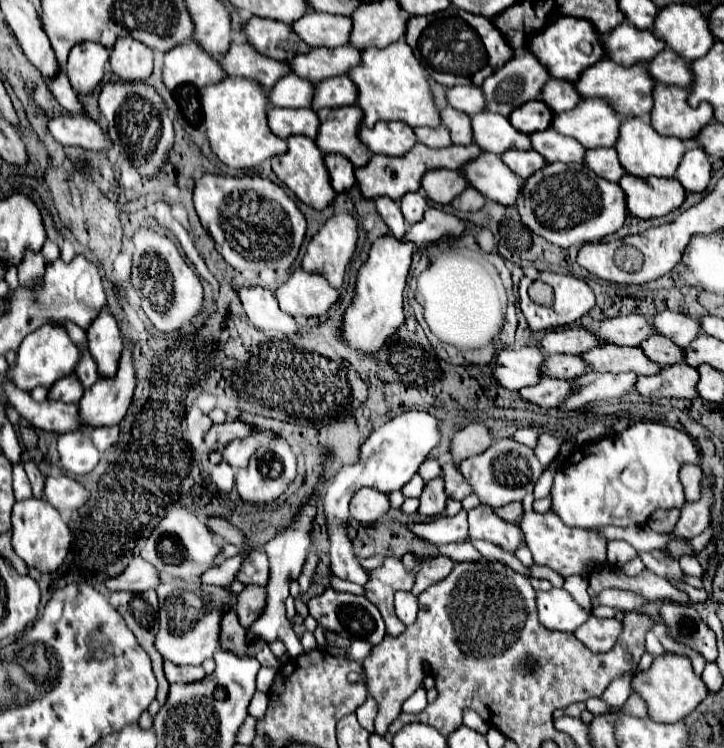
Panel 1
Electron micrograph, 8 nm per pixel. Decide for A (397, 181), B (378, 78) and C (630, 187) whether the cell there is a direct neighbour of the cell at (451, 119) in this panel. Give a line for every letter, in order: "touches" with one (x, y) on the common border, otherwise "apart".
A: touches (462, 144)
B: touches (439, 118)
C: apart

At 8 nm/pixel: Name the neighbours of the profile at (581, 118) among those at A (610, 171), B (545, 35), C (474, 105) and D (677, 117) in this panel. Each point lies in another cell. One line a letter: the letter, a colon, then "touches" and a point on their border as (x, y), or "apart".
A: touches (598, 147)
B: apart
C: apart
D: apart

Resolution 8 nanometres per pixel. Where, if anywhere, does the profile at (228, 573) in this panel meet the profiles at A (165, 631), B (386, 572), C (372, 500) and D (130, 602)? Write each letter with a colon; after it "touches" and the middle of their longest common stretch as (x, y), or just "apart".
A: touches (210, 585)
B: apart
C: apart
D: apart

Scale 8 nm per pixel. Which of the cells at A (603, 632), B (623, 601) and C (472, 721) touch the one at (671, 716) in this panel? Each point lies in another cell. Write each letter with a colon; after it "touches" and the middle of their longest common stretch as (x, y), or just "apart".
A: apart
B: apart
C: apart

